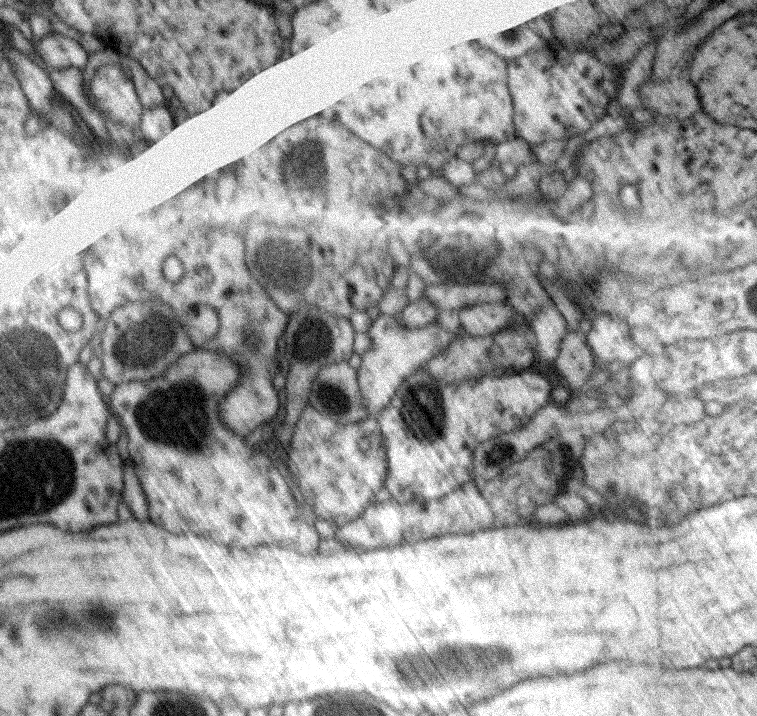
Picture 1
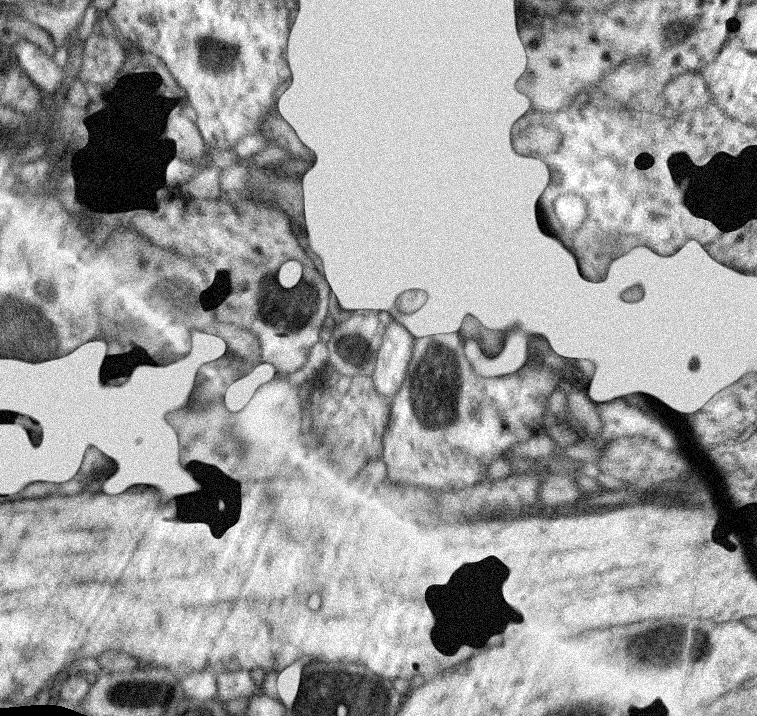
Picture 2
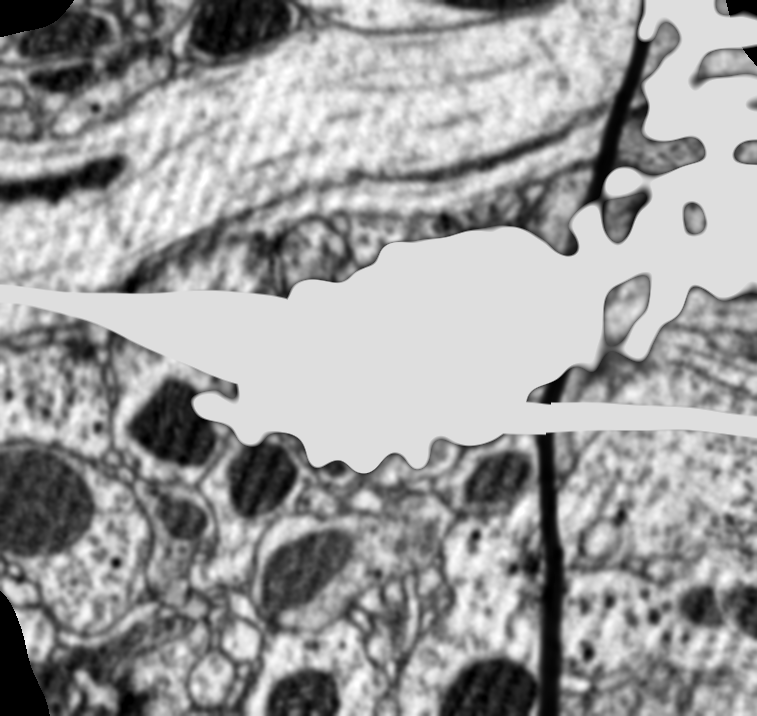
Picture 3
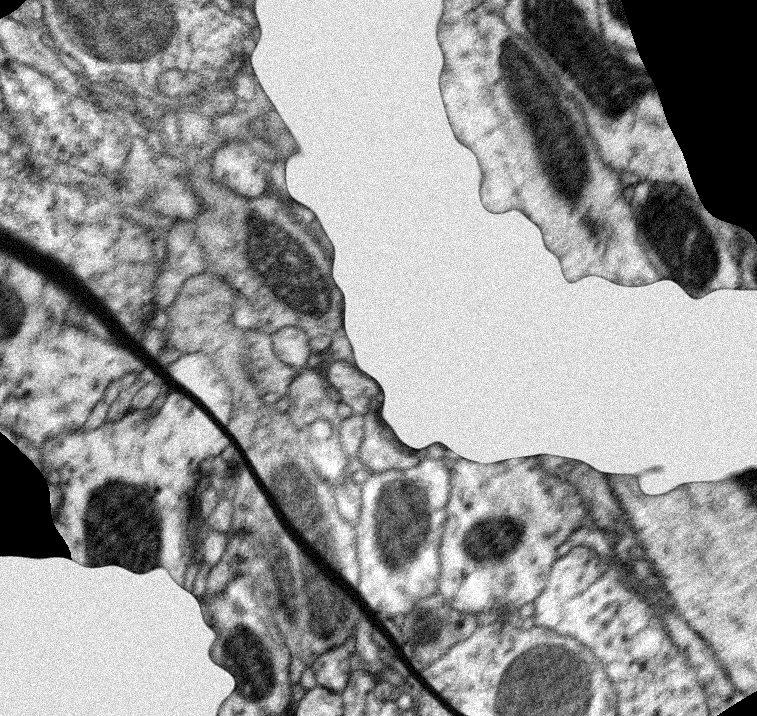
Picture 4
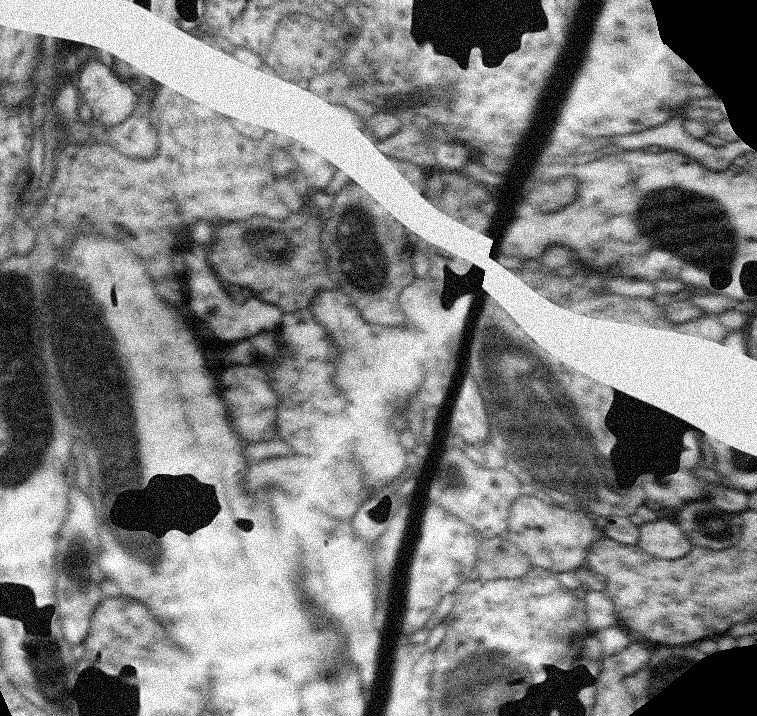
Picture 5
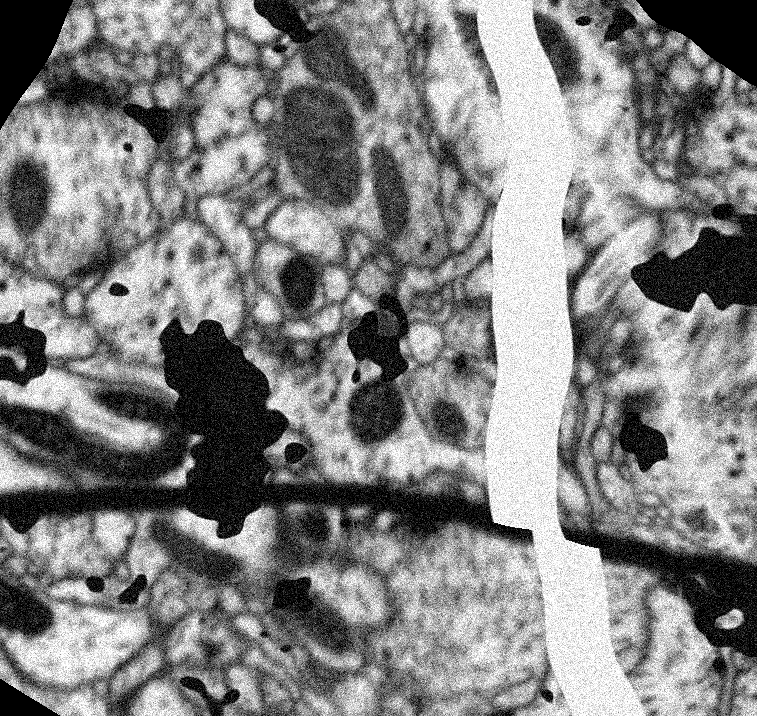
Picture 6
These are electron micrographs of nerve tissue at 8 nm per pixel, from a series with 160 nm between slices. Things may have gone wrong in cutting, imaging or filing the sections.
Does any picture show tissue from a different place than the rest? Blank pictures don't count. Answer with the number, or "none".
none

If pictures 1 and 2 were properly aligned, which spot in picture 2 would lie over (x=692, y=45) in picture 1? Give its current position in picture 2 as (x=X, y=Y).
(x=679, y=34)

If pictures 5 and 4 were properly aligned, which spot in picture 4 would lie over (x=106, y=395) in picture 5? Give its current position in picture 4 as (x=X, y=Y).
(x=558, y=165)

